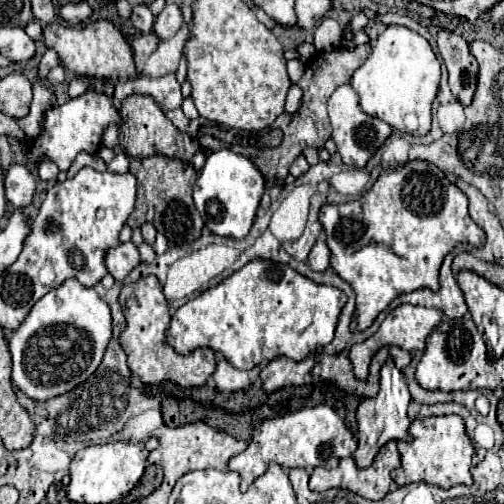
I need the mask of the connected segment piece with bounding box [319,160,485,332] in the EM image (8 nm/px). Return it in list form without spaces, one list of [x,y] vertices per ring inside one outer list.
[[[413,160],[383,170],[377,182],[355,200],[325,204],[319,220],[327,232],[331,266],[357,294],[353,332],[367,330],[399,294],[419,288],[437,290],[443,258],[457,244],[483,246],[485,232],[469,216],[469,198],[431,162]]]

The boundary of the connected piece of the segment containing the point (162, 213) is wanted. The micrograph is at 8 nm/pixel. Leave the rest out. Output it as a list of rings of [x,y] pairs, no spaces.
[[[155,154],[149,158],[133,158],[129,172],[137,178],[137,202],[135,202],[133,214],[127,220],[131,228],[151,222],[173,244],[193,242],[201,236],[203,220],[197,214],[197,208],[193,206],[193,198],[191,198],[193,182],[197,180],[197,172],[191,164]]]

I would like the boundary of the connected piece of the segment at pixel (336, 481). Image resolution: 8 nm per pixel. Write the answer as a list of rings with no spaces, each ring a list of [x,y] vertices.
[[[391,440],[387,442],[379,454],[375,456],[373,464],[369,468],[357,468],[357,465],[352,456],[349,458],[341,459],[337,468],[315,468],[313,474],[311,474],[311,480],[309,480],[309,488],[315,490],[315,492],[321,492],[321,490],[329,490],[329,488],[347,488],[359,496],[363,496],[365,500],[381,500],[385,498],[385,494],[389,492],[389,486],[391,486],[391,470],[395,470],[397,466],[401,466],[401,456],[399,456],[399,450],[397,450],[397,444]]]

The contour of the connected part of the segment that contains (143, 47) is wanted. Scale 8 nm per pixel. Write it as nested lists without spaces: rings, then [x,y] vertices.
[[[141,34],[141,36],[137,36],[137,38],[135,38],[135,42],[133,42],[133,50],[135,50],[135,52],[151,54],[151,52],[155,52],[157,44],[159,44],[159,38],[157,38],[155,34],[149,34],[149,36]]]

